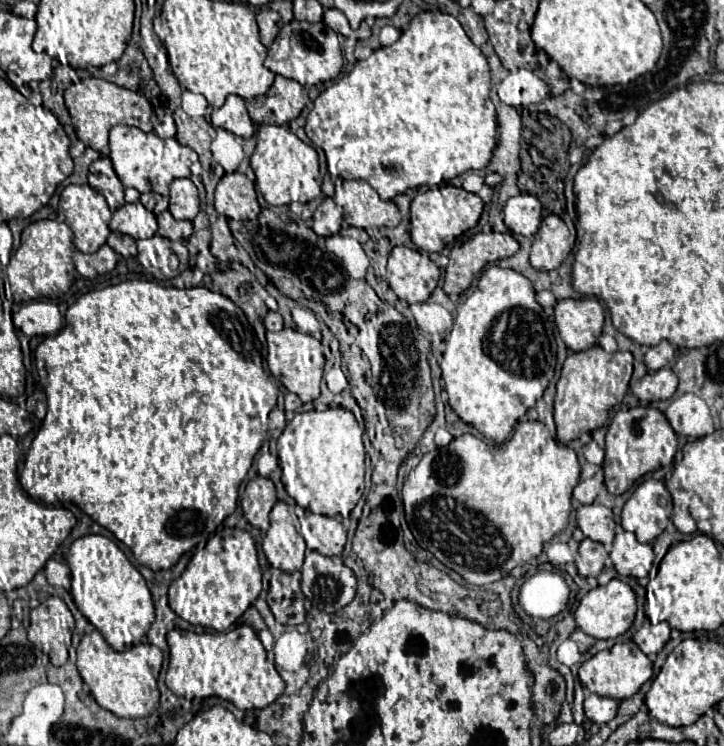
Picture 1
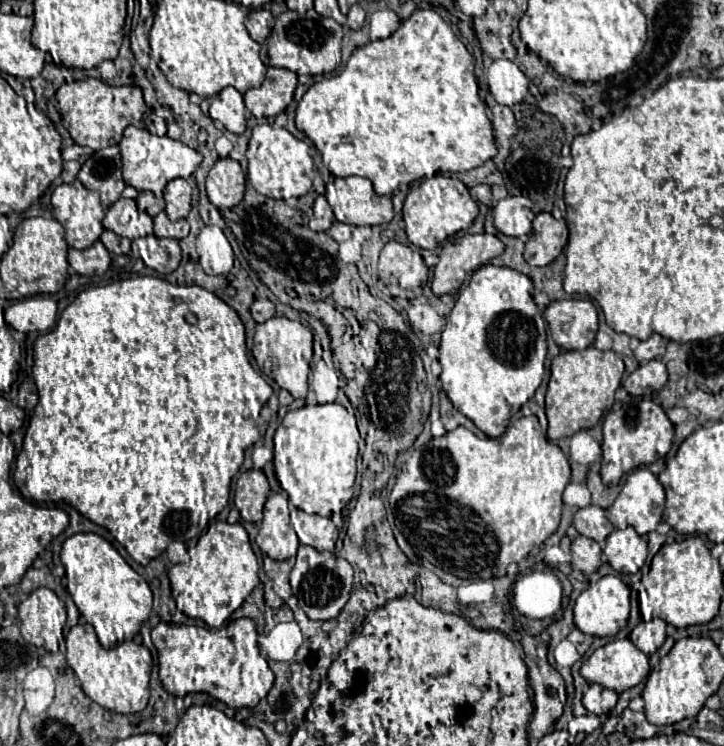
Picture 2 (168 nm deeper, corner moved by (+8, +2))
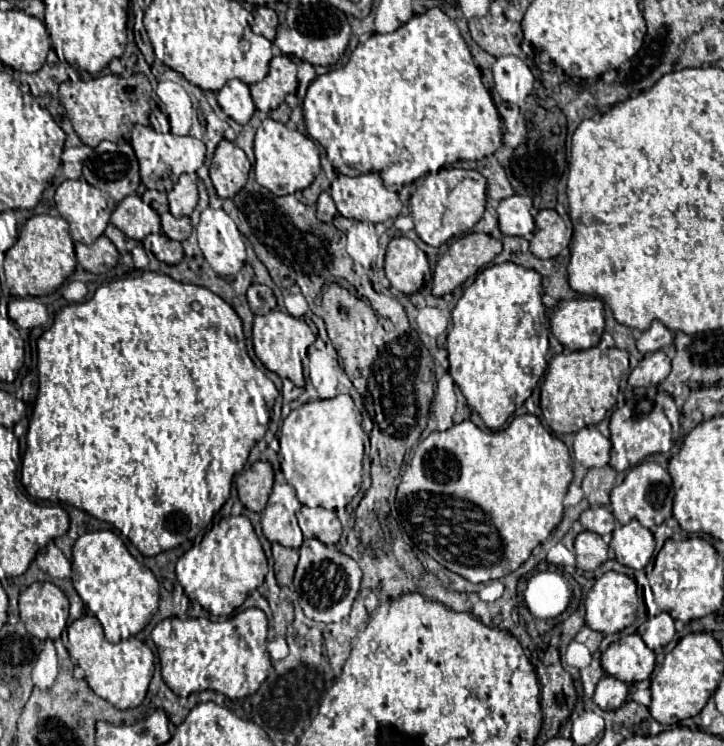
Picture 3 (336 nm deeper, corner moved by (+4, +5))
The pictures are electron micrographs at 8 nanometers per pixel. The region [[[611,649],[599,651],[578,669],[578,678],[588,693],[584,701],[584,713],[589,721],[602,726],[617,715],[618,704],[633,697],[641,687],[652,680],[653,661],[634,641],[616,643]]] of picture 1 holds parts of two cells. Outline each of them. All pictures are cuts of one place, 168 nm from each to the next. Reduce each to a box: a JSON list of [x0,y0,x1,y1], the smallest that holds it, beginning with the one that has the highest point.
[[578,641,653,701],[584,694,618,726]]

